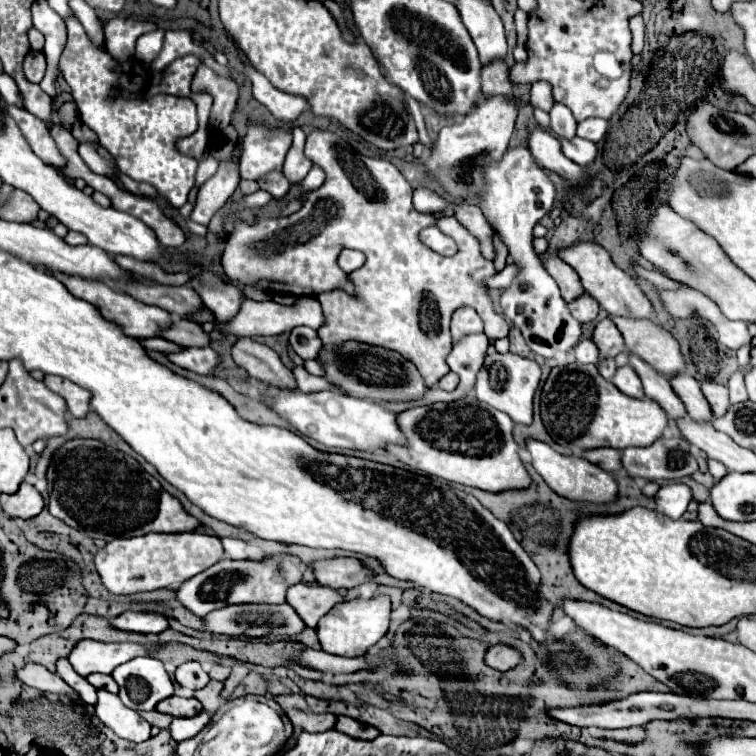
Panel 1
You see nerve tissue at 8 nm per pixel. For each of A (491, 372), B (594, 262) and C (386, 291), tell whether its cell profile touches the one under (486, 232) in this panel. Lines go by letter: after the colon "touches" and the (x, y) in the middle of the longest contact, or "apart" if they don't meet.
A: apart
B: apart
C: touches (474, 236)

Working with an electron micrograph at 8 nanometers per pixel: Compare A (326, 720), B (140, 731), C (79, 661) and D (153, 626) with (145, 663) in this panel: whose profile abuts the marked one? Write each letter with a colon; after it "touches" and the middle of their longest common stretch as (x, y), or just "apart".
A: apart
B: touches (126, 705)
C: touches (129, 660)
D: apart

